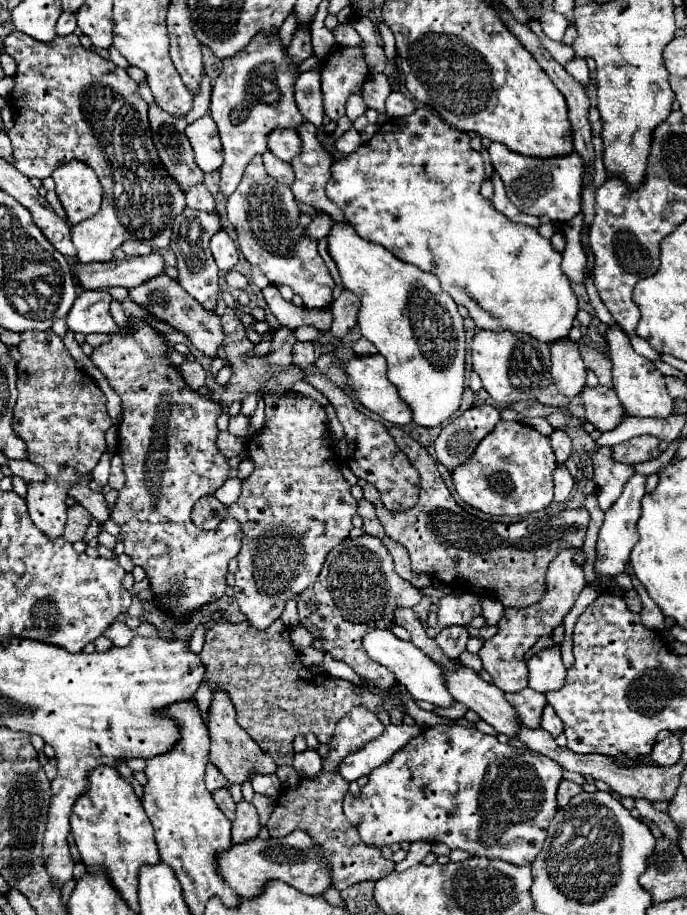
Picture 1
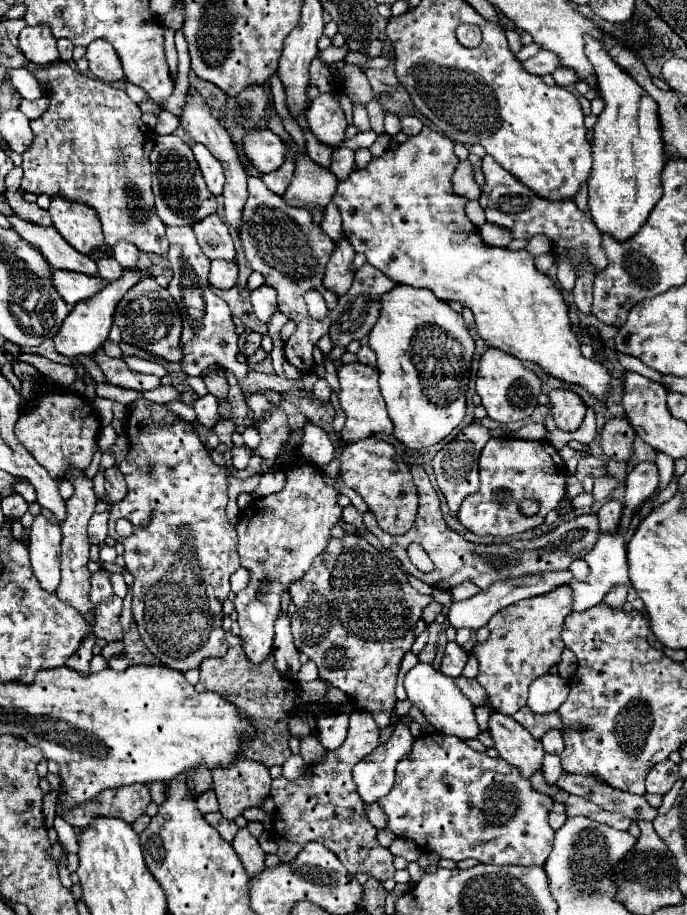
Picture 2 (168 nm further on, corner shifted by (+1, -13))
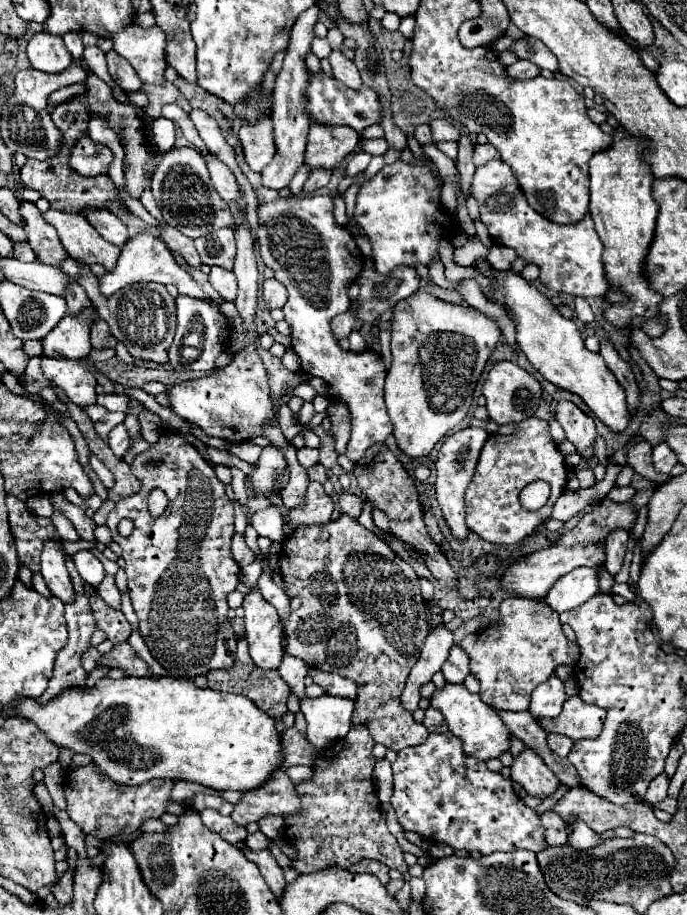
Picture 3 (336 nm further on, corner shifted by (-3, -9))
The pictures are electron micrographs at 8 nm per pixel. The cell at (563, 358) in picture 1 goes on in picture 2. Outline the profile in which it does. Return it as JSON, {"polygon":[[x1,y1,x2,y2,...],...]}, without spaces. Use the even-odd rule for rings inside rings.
{"polygon":[[553,389,549,391,549,399,551,399,551,415,557,427,561,431,575,431,585,417,587,405,583,403,583,399,569,389]]}

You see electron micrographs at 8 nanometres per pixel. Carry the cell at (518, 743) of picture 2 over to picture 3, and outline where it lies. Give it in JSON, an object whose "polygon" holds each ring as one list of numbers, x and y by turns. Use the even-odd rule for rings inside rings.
{"polygon":[[529,747,513,761,511,779,519,783,527,795,547,799,561,785,559,779,549,771,549,767,531,751]]}

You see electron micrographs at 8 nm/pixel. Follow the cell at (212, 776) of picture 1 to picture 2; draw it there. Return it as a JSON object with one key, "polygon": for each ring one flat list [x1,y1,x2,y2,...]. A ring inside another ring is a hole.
{"polygon":[[209,789,209,791,201,793,201,795,197,797,197,807,199,807,199,811,201,811,203,815,213,813,213,811,219,811,219,803,217,803,215,791,213,791,213,789]]}

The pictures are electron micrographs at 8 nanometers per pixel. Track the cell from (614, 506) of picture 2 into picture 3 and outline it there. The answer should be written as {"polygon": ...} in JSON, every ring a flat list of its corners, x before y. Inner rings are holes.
{"polygon":[[617,529,613,533,609,533,609,537,605,539,607,543,607,561,605,561,605,569,615,575,621,571,623,567,623,559,625,559,625,551,627,551,627,541,629,541,629,533,625,529]]}

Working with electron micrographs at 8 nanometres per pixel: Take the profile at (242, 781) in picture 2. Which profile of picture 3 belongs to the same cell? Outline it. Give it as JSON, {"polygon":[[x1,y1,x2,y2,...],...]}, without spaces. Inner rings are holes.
{"polygon":[[277,771,263,787,243,793,243,799,235,805,231,819,245,827,247,823,259,821,267,815,295,815,299,813,299,795,295,795,295,783,285,775,285,771]]}

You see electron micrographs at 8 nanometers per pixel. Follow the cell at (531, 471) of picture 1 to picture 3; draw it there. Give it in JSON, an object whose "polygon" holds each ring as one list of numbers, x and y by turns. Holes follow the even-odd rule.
{"polygon":[[531,417,521,421,515,433,511,435,497,435,497,433,489,435,479,455,479,463,471,487,467,487,467,495,465,495,467,527,489,543,497,543,497,545,519,543,551,515,557,497,565,491,565,483,567,483,567,467,563,455,553,443,547,421],[537,479,549,481,551,499,539,511,527,511,519,503,519,493,525,485]]}

